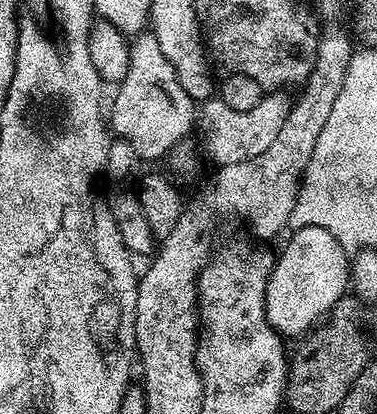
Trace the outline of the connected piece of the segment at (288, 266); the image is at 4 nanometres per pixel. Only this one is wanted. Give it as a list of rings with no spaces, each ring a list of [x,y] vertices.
[[[299,227],[291,232],[288,244],[281,249],[280,255],[275,256],[272,272],[266,285],[266,317],[270,325],[281,337],[288,335],[309,334],[325,317],[331,315],[332,308],[341,302],[340,299],[350,287],[350,255],[344,250],[343,245],[326,229],[317,227]]]

